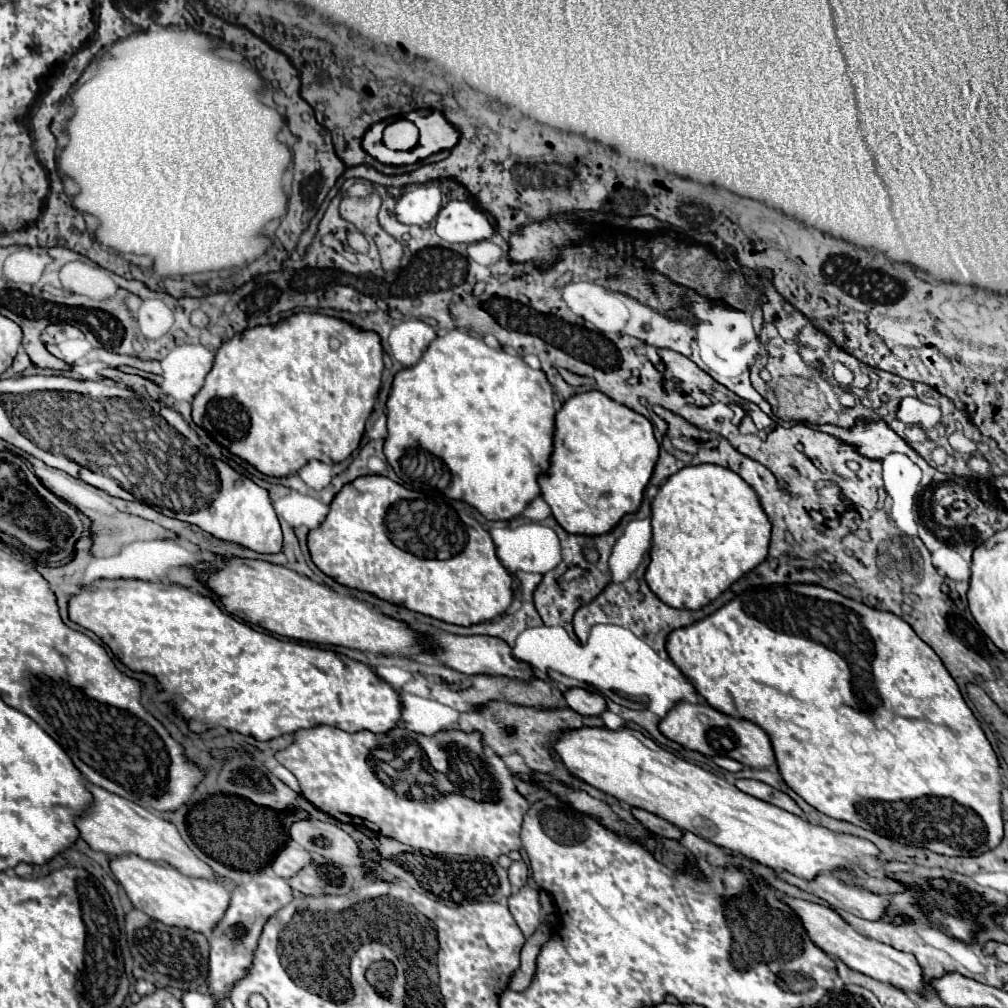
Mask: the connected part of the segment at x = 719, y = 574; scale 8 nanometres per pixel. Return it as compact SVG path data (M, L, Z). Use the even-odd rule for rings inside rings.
M717 464L685 466L665 480L651 504L653 546L645 572L649 588L673 608L699 610L723 594L743 574L751 572L767 558L771 522L761 508L757 492L735 472Z

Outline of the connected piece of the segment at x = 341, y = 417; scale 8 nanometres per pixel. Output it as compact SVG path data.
M297 312L273 326L247 328L247 330L235 334L231 340L225 340L219 346L219 350L215 354L213 368L205 378L205 386L197 392L197 396L193 400L193 420L197 426L205 428L215 442L227 446L235 456L241 456L243 460L253 464L259 472L263 472L267 476L287 476L291 472L297 472L301 466L305 466L313 458L321 460L325 464L335 464L335 462L341 462L347 456L351 456L353 450L357 450L363 430L365 430L365 420L369 418L369 414L373 410L375 394L381 386L381 374L383 374L383 348L381 348L379 336L375 332L355 328L353 324L333 318L333 316Z

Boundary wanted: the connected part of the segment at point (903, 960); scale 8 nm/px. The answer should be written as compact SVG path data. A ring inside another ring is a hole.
M783 896L783 902L789 904L797 912L797 916L801 918L807 934L811 936L811 940L823 952L833 954L839 960L843 960L849 968L853 968L857 972L863 972L863 974L867 974L867 976L871 976L875 980L893 984L895 988L899 988L903 992L915 992L915 994L923 992L923 988L925 988L923 968L919 966L919 962L915 960L913 954L895 950L893 946L881 944L877 940L871 940L871 938L855 932L833 908L827 908L827 906L821 906L821 904L813 904L813 902L807 902L807 900L797 900L797 898L791 898L791 896Z

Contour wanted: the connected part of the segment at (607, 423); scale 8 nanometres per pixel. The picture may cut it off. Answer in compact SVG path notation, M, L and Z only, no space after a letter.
M599 390L579 392L563 402L561 410L555 414L553 430L553 450L549 458L547 474L539 476L541 496L549 504L555 520L571 534L599 536L609 532L617 522L631 512L637 512L643 490L653 474L659 456L659 444L653 436L653 424L633 412L631 408L611 400Z

